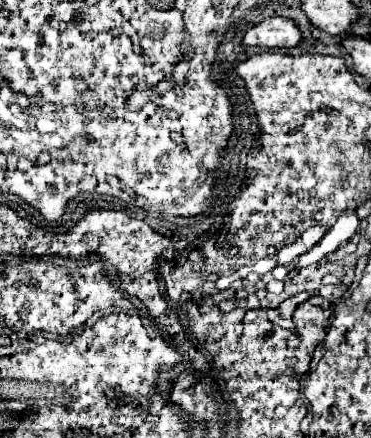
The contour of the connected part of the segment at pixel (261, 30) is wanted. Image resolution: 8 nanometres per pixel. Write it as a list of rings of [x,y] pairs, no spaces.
[[[268,18],[246,30],[242,44],[264,48],[292,48],[302,40],[302,34],[290,18]]]

